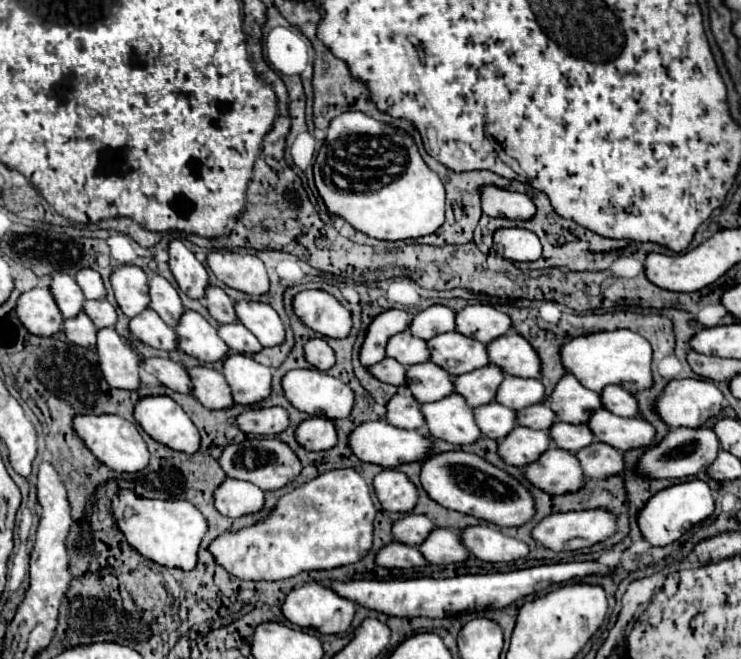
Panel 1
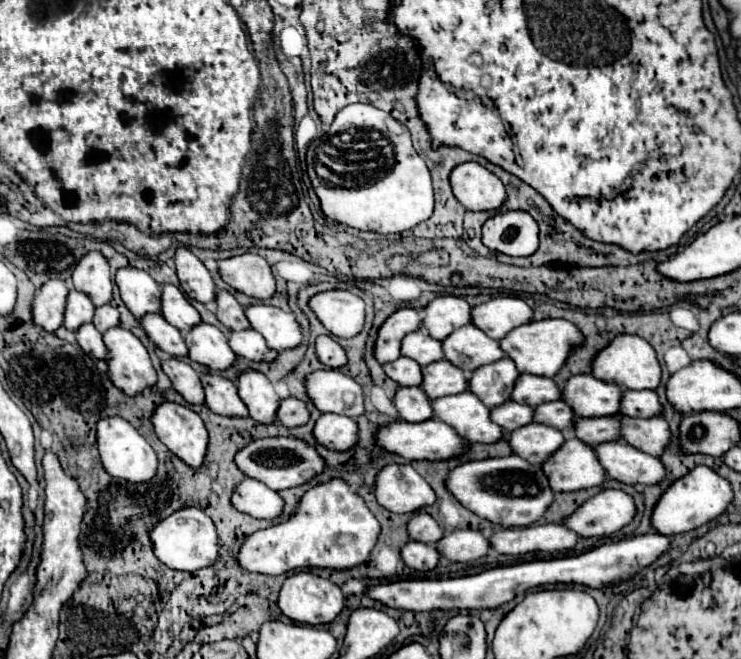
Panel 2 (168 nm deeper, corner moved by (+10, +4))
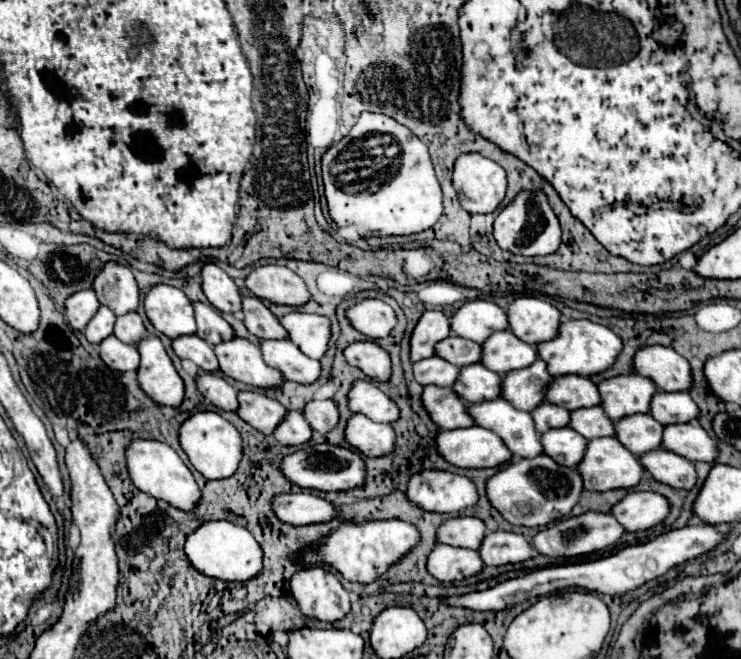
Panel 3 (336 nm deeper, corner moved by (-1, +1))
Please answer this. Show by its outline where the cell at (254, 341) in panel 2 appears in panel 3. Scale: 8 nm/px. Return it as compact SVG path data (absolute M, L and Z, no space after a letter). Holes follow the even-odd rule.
M262 340L260 350L270 366L282 370L286 380L312 384L322 374L322 364L304 356L304 352L300 352L300 348L290 340Z

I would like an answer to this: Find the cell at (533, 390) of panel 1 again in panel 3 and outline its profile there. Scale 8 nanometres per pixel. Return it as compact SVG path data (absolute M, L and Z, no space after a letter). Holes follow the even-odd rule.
M560 376L556 378L546 392L548 402L558 404L572 410L578 408L590 408L590 406L600 406L600 392L598 392L598 384L594 384L590 378L584 376Z

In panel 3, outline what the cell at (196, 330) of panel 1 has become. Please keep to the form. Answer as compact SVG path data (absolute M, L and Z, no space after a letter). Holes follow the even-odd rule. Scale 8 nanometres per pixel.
M232 338L214 346L214 352L220 362L220 370L244 384L256 388L280 388L286 378L278 368L272 368L264 362L260 346L244 338Z

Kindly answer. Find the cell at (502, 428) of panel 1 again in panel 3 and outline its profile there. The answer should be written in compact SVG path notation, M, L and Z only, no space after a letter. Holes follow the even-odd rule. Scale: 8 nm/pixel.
M544 402L540 404L538 408L532 410L532 418L536 422L536 428L540 434L552 430L552 428L564 428L570 424L570 410L566 408L560 408L556 404L550 404L550 402Z

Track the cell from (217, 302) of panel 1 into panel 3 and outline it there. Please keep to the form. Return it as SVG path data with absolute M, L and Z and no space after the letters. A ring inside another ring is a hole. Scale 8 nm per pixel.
M256 296L244 298L244 324L246 328L262 338L262 340L284 340L288 338L286 328L280 324L280 320L264 306L264 302Z

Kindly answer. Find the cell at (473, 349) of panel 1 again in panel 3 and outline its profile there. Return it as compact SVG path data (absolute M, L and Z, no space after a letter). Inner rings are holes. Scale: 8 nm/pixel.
M510 330L494 332L482 346L482 364L498 374L528 368L538 360L534 344L526 344Z

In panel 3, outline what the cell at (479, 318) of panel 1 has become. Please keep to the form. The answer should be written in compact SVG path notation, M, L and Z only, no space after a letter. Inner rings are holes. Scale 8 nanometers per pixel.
M522 296L508 308L510 330L528 344L540 344L558 336L562 312L536 296Z

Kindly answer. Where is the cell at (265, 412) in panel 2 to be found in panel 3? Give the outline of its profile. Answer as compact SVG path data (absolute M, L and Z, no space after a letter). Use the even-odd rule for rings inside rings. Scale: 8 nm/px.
M288 412L284 422L276 428L274 438L286 446L300 446L312 438L312 428L302 412Z

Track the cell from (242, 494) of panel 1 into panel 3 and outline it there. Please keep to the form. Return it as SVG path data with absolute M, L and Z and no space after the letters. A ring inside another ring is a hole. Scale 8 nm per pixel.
M308 492L300 494L278 494L272 500L272 508L282 522L300 526L314 522L330 522L340 516L338 508L320 496Z

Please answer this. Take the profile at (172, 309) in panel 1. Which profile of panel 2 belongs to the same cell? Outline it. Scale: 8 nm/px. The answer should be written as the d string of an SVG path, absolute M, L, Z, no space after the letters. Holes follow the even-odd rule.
M161 283L161 315L179 331L189 331L201 323L199 313L183 295L183 291L171 283Z

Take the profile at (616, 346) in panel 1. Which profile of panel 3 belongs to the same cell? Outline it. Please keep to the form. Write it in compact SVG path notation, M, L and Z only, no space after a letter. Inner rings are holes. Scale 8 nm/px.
M666 346L640 348L634 356L638 374L652 378L660 390L682 392L692 388L692 370L684 356Z

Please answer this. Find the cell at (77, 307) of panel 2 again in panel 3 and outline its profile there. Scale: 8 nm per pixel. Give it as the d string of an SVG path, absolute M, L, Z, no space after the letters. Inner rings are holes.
M102 306L102 308L96 312L96 316L88 322L86 330L84 330L88 342L94 344L94 346L98 346L104 338L112 336L112 334L114 334L114 322L116 322L114 312L112 312L110 308Z

